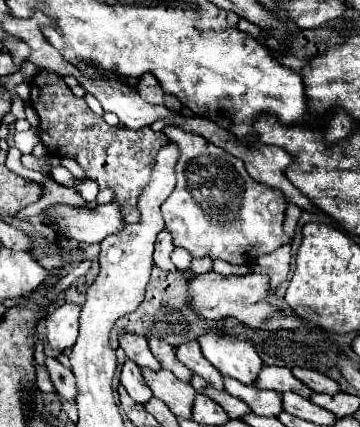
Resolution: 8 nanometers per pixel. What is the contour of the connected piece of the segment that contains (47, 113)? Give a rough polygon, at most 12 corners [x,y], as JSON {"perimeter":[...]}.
{"perimeter":[[33,86],[37,134],[83,180],[113,190],[127,224],[169,142],[109,126],[69,86]]}

